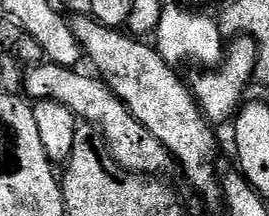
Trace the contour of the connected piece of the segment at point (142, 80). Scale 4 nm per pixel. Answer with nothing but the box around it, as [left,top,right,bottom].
[70,16,220,200]

